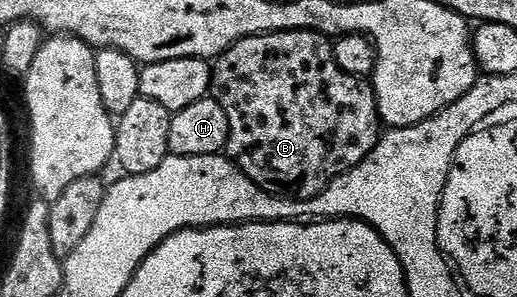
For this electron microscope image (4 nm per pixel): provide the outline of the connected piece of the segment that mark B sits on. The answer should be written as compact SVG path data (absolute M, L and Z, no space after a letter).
M316 31L266 33L238 41L233 47L220 54L212 63L212 90L210 95L211 98L218 101L218 105L222 105L222 109L226 109L226 121L230 121L226 154L243 175L250 177L250 181L259 185L261 191L268 191L272 195L297 201L312 199L315 195L321 195L339 175L345 175L347 171L354 169L354 165L362 162L376 148L376 143L382 134L376 90L367 78L351 75L342 69L338 69L338 61L334 61L332 45L333 40L329 36L320 35Z

